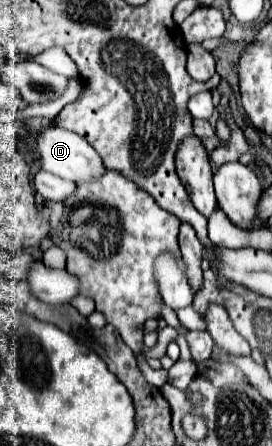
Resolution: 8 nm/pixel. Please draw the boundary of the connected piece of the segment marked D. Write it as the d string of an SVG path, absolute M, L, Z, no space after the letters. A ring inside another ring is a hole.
M50 125L50 127L44 127L36 133L30 133L30 137L34 141L36 151L40 153L40 165L44 171L50 171L50 173L54 173L62 179L74 181L74 183L88 181L88 179L104 173L104 165L102 165L102 159L98 157L98 153L82 137L78 137L72 131L66 131L58 125Z

